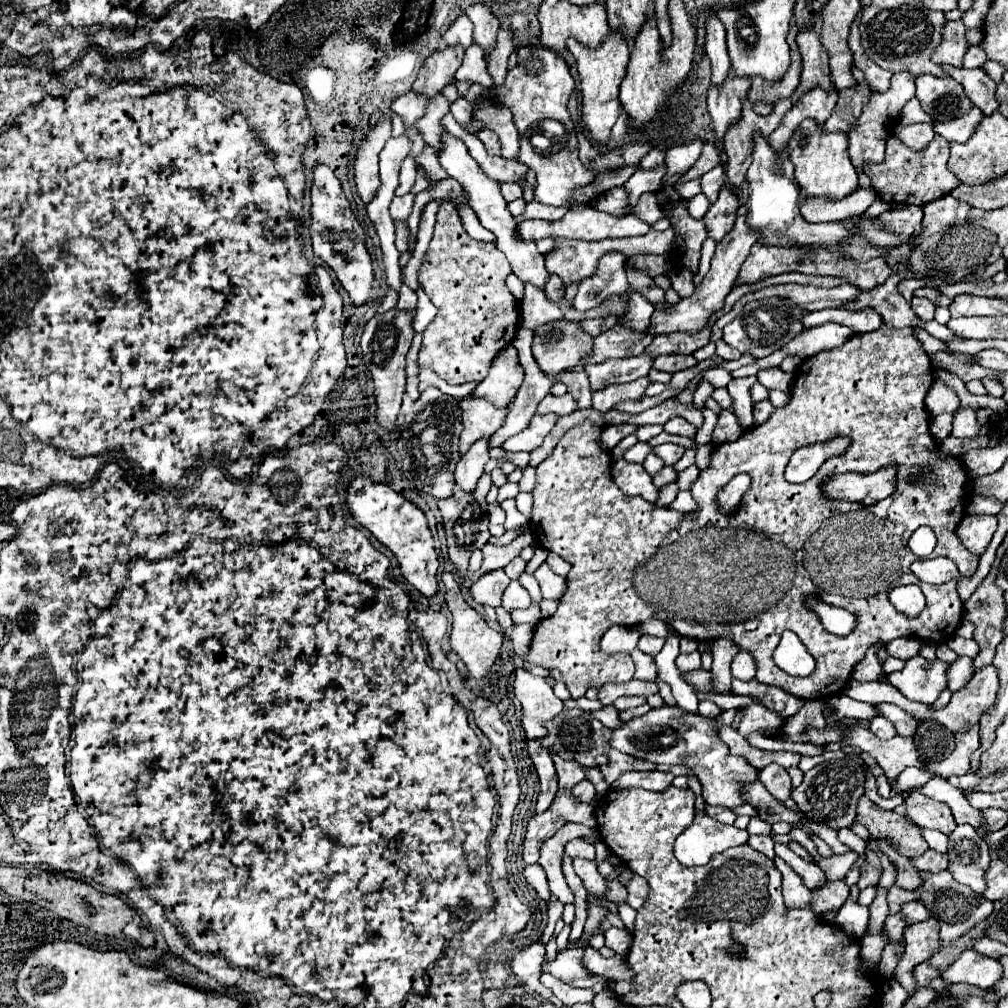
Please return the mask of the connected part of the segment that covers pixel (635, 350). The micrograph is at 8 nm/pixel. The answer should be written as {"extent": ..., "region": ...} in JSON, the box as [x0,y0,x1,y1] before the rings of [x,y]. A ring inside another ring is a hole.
{"extent":[586,324,652,364],"region":[[[616,324],[612,330],[594,338],[594,354],[588,356],[586,362],[598,364],[608,358],[638,356],[646,350],[646,346],[650,342],[652,342],[650,334],[638,334],[638,332],[632,332],[632,330]]]}

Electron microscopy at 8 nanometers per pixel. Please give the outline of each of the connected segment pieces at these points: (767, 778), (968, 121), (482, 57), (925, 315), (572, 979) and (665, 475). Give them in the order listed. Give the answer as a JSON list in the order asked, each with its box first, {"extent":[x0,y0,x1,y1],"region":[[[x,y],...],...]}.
[{"extent":[758,764,798,810],"region":[[[768,764],[766,768],[762,768],[762,770],[758,772],[758,780],[766,786],[766,790],[768,790],[774,798],[778,798],[780,802],[784,802],[788,808],[798,810],[798,806],[796,806],[796,804],[792,802],[792,798],[790,798],[790,788],[792,788],[790,776],[788,776],[788,772],[786,772],[782,766],[778,766],[778,764]]]},{"extent":[934,106,982,142],"region":[[[974,106],[970,112],[962,114],[962,118],[952,118],[950,122],[936,122],[934,132],[944,136],[948,142],[968,142],[980,120],[982,120],[982,110]]]},{"extent":[456,42,494,88],"region":[[[472,42],[466,48],[466,56],[464,56],[462,66],[456,72],[456,80],[470,80],[470,82],[482,84],[484,88],[492,88],[494,80],[490,78],[486,64],[488,64],[486,54],[482,54],[482,48],[476,42]]]},{"extent":[910,298,936,320],"region":[[[912,298],[910,304],[912,304],[912,310],[916,312],[916,316],[920,320],[934,320],[936,306],[930,300],[926,300],[926,298]]]},{"extent":[542,948,606,992],"region":[[[564,948],[564,950],[558,950],[556,958],[552,962],[546,962],[542,967],[543,973],[549,973],[560,980],[566,980],[570,982],[572,986],[578,986],[578,988],[590,988],[592,992],[602,992],[606,988],[606,980],[604,978],[598,978],[594,974],[590,974],[584,966],[582,966],[582,954],[584,954],[584,948]]]},{"extent":[652,466,678,488],"region":[[[666,466],[664,470],[662,470],[662,474],[656,478],[652,478],[653,484],[656,484],[656,487],[662,488],[662,486],[666,486],[666,484],[672,484],[672,482],[676,482],[676,478],[678,478],[678,472],[672,468],[672,466]]]}]

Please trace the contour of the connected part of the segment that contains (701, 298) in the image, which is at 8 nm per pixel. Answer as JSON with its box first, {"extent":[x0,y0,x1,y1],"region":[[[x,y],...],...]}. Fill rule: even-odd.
{"extent":[648,216,758,336],"region":[[[738,216],[734,228],[726,234],[724,240],[720,240],[716,244],[716,254],[712,258],[712,268],[704,276],[702,284],[694,290],[694,294],[690,298],[684,298],[674,306],[656,304],[654,306],[656,310],[652,314],[652,324],[650,324],[648,332],[652,336],[672,334],[672,332],[686,332],[686,334],[700,332],[710,322],[710,314],[716,314],[718,310],[722,310],[724,298],[726,298],[726,294],[730,294],[730,290],[734,286],[734,280],[738,278],[738,270],[740,270],[742,262],[746,260],[746,256],[750,254],[750,246],[756,240],[758,240],[758,234],[754,234],[754,230],[750,230],[750,226],[746,226],[746,216]]]}

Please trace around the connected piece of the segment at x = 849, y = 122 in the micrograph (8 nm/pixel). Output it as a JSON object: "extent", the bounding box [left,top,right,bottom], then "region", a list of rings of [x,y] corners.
{"extent":[824,68,870,132],"region":[[[852,68],[852,76],[856,78],[856,86],[852,86],[850,90],[842,90],[838,104],[832,112],[832,116],[824,122],[824,130],[826,132],[850,132],[856,124],[856,120],[860,118],[862,106],[868,102],[870,96],[870,86],[864,80],[864,74],[858,68]]]}

